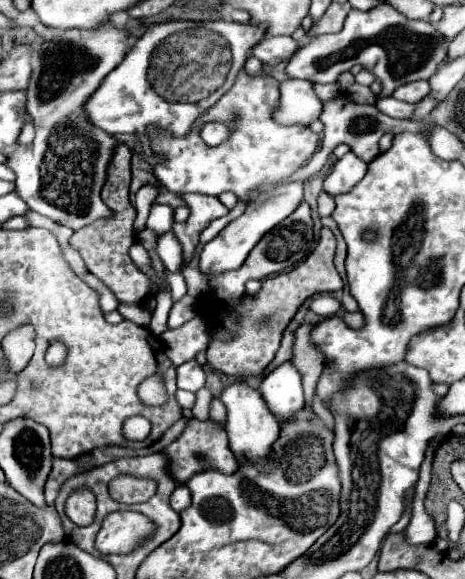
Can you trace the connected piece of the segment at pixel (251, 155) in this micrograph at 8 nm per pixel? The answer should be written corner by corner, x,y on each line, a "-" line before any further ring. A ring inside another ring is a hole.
245,71
239,73
233,89
217,101
217,105
205,115
205,121
217,121
231,129
227,141
223,141
217,147
209,147
201,137
197,137
197,131
193,131
189,137
173,139
167,135
159,135
153,139
153,151
163,153
167,161
163,165
155,167
155,177
161,187
167,187
173,193
201,193
201,195
221,195
225,191
233,191
239,199
249,199
251,189
257,185
271,185
281,179
287,179
291,173
295,173
301,165
307,163
307,159
317,151
319,135
313,133
307,125
281,125
273,119
273,111
279,103
279,83
273,77
249,77

